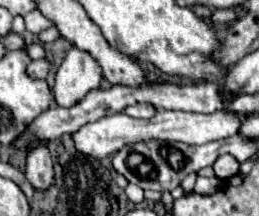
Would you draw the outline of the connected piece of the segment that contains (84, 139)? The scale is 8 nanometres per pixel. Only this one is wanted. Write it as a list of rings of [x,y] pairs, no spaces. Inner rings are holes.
[[[158,110],[156,116],[148,120],[130,118],[126,114],[110,114],[104,116],[92,124],[82,126],[78,132],[72,134],[78,152],[92,156],[92,158],[106,158],[114,152],[118,152],[124,144],[136,144],[144,140],[178,140],[184,144],[206,144],[212,140],[228,138],[238,132],[238,120],[240,116],[230,116],[230,112],[214,112],[210,116],[206,114],[194,114],[194,112],[176,112],[176,110]]]

